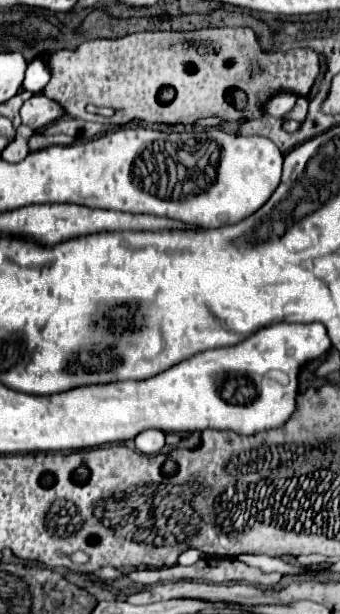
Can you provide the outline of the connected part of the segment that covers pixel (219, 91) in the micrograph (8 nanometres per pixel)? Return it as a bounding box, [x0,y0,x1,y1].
[43,29,319,125]

